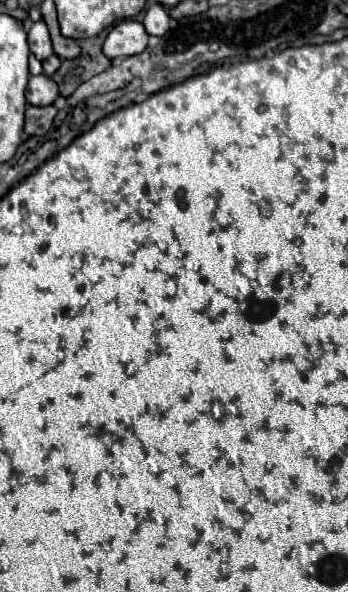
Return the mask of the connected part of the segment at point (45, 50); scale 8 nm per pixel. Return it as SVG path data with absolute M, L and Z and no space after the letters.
M43 18L33 22L29 28L29 48L39 60L45 60L53 54L53 44L51 44L49 30L47 30L47 24Z

